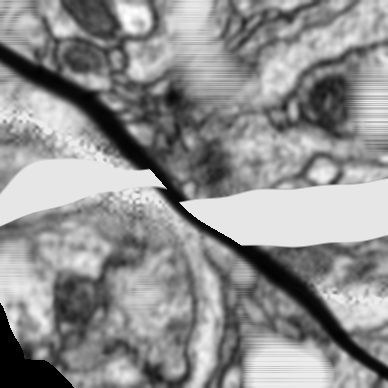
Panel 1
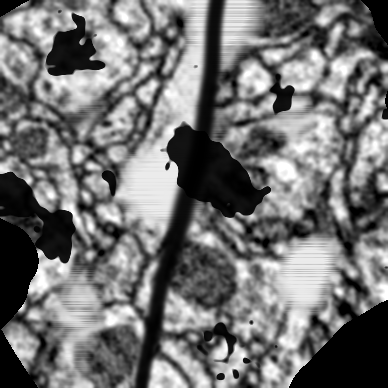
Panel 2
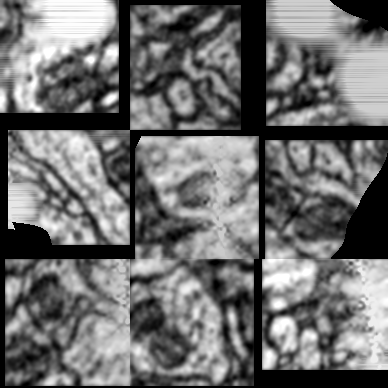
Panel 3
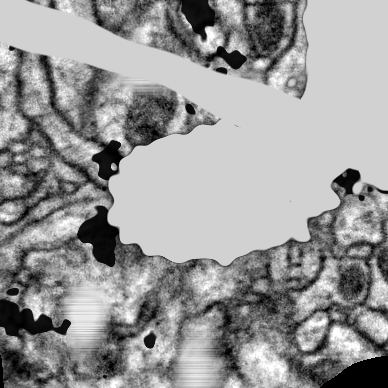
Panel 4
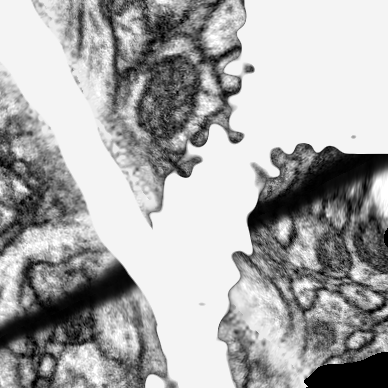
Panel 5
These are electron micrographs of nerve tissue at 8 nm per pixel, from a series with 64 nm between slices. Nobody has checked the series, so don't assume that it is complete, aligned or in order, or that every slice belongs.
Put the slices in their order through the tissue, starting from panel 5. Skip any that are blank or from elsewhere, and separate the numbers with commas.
5, 1, 4, 3, 2

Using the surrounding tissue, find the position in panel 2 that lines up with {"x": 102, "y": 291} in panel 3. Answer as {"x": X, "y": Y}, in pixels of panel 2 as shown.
{"x": 91, "y": 133}

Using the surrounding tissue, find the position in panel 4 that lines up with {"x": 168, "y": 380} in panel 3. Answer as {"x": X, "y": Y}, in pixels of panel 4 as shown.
{"x": 191, "y": 52}

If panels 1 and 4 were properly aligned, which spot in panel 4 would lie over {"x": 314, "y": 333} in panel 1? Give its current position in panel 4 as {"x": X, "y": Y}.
{"x": 28, "y": 117}

